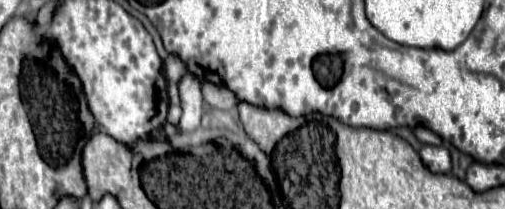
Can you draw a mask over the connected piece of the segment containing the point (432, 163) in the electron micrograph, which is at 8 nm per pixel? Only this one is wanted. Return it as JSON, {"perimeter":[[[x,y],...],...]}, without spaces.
{"perimeter":[[[422,145],[420,157],[432,173],[448,173],[452,169],[450,151],[442,145]]]}

